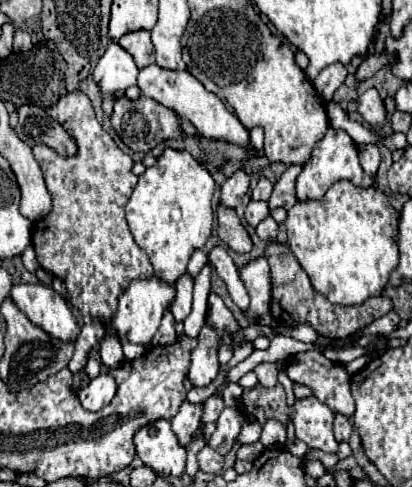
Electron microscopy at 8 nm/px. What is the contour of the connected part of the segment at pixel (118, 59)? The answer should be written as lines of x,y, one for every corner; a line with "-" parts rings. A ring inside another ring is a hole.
113,42
93,70
93,80
97,82
103,94
123,94
129,86
137,84
135,60
117,44

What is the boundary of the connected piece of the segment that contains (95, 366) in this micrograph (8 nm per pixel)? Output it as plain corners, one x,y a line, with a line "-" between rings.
93,350
89,360
87,360
87,366
85,366
85,372
89,374
89,378
97,378
99,372
101,372
101,360
99,360
99,354

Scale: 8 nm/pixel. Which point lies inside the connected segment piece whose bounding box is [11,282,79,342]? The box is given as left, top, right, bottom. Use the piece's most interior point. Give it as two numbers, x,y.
42,305

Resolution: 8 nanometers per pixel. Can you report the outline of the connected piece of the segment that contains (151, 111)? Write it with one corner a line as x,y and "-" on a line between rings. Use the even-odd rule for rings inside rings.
141,96
139,100
129,100
129,98
117,98
113,114
111,114
111,126
117,132
117,136
133,150
133,152
149,152
155,148
155,144
167,140
167,138
179,138
181,128
179,120
173,110
161,106
159,102

